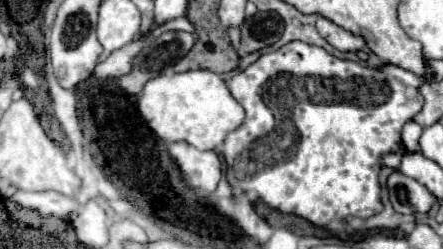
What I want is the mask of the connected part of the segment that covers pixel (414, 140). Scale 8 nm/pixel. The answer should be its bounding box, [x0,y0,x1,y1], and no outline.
[401,121,421,151]

